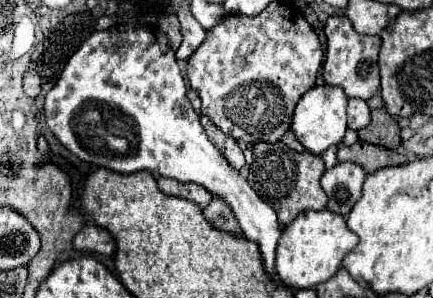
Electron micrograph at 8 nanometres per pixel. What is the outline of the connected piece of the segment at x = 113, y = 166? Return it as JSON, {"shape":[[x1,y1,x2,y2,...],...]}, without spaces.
{"shape":[[115,25,89,35,65,65,57,85,47,93,43,111,47,125,59,139,59,143,93,167,105,167,117,173,149,171,153,177,171,177,181,183,191,181,205,187,211,195,225,199,233,215,237,217,243,235,259,245,265,261,265,271,269,275,275,273,275,249,283,225,277,221,275,209,265,203,239,175,239,171,229,165,229,161,201,127,199,115,193,111,187,99,187,87,177,65,175,51,167,45,163,33,159,33,157,29,125,29,125,25]]}

